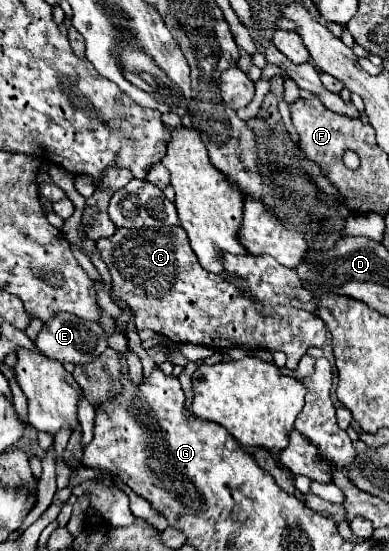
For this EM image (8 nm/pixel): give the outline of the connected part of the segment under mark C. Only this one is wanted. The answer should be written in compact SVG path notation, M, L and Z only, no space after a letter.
M166 226L166 228L118 228L112 238L102 238L96 242L96 248L100 252L100 258L110 270L112 286L118 298L122 298L136 314L136 328L138 330L154 330L156 334L166 336L174 344L202 344L212 350L226 350L232 346L242 348L264 348L264 350L282 350L288 354L288 368L296 368L298 360L306 354L310 346L324 346L326 342L326 326L322 320L306 312L302 308L294 308L294 298L310 298L310 292L300 284L296 278L298 274L294 270L288 270L280 266L274 258L264 256L230 256L230 262L226 262L226 270L232 276L244 276L248 282L246 294L242 290L224 280L222 276L216 276L208 270L204 270L196 258L196 254L190 248L188 234L182 226Z

